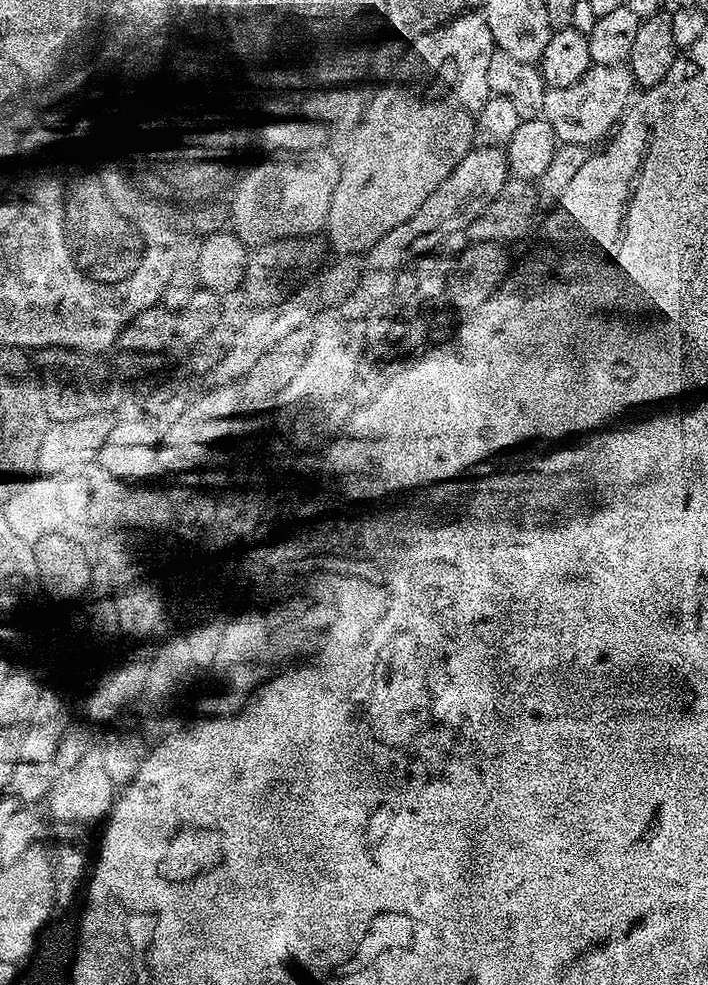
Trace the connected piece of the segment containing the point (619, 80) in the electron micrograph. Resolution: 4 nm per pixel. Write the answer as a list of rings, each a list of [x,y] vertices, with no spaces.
[[[593,64],[590,70],[586,70],[586,74],[582,74],[582,78],[578,78],[578,82],[574,82],[574,86],[548,88],[544,94],[542,115],[545,120],[550,122],[550,126],[554,126],[554,134],[560,144],[593,146],[592,144],[598,143],[597,145],[599,145],[623,120],[625,112],[628,111],[628,105],[634,99],[637,88],[636,79],[632,76],[632,70],[627,64],[615,64],[614,66]]]

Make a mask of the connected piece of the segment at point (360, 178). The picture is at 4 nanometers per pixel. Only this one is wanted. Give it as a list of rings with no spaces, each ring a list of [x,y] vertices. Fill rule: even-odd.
[[[483,11],[463,12],[433,32],[411,41],[409,48],[412,49],[404,56],[396,84],[369,99],[363,122],[351,133],[352,145],[348,153],[343,153],[338,190],[334,192],[326,225],[333,253],[367,253],[378,238],[390,234],[394,226],[402,226],[402,222],[406,222],[406,218],[410,218],[410,214],[414,214],[414,210],[418,210],[418,206],[422,206],[422,202],[446,182],[450,170],[454,170],[474,146],[476,113],[482,110],[490,95],[486,82],[490,54],[498,50]]]

